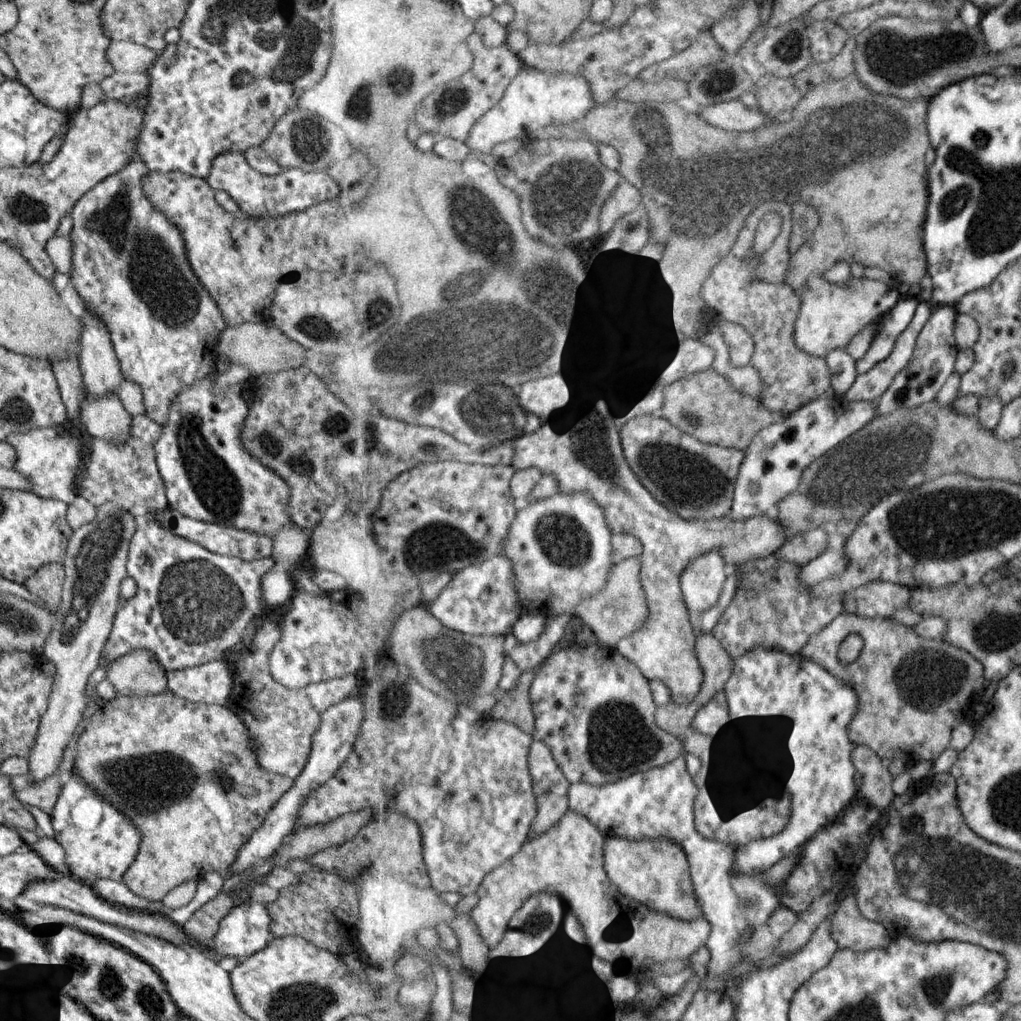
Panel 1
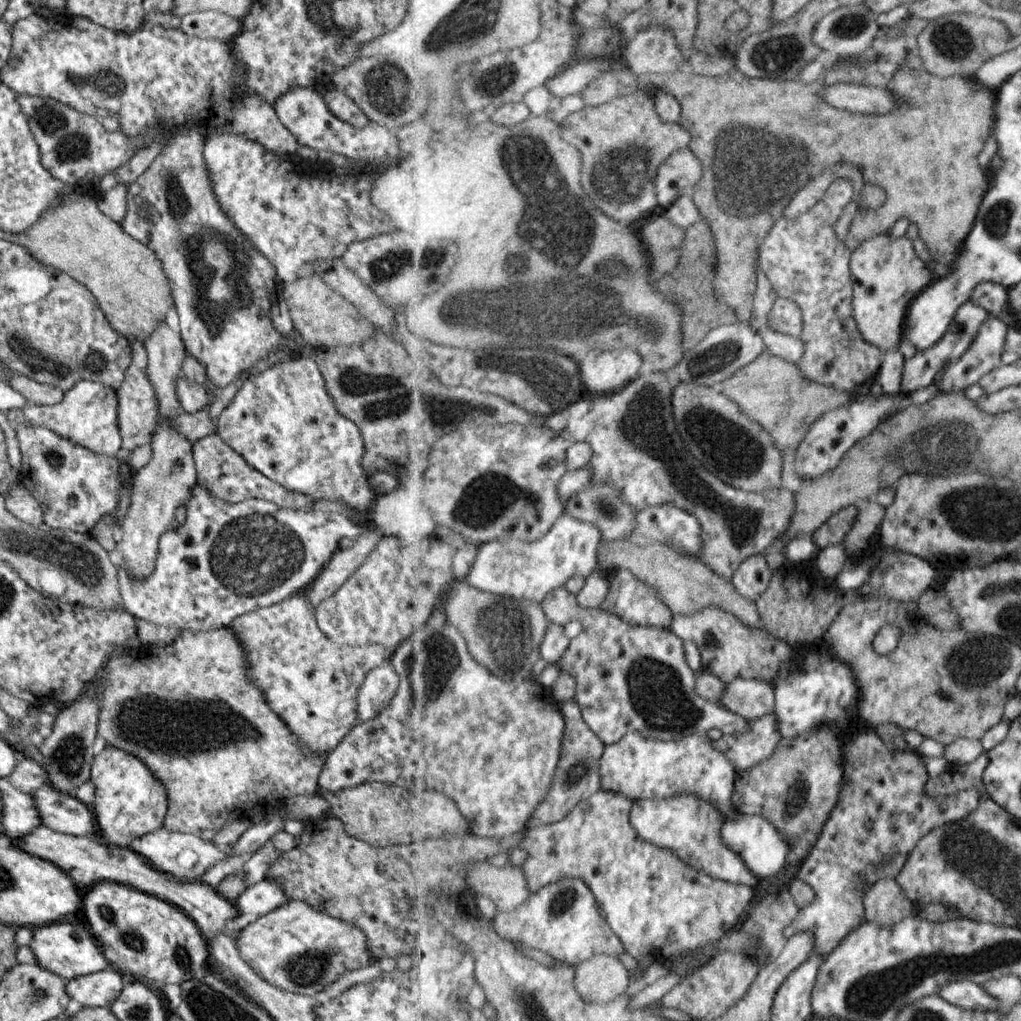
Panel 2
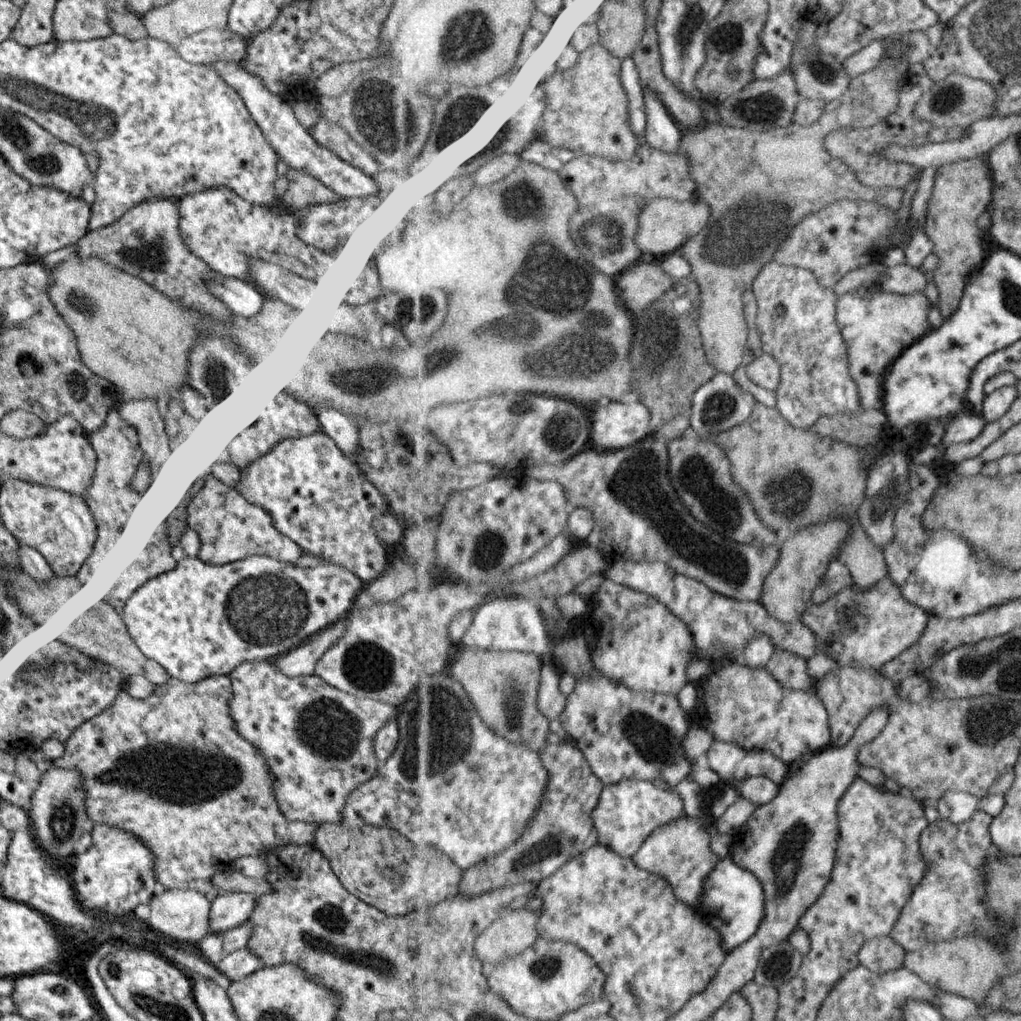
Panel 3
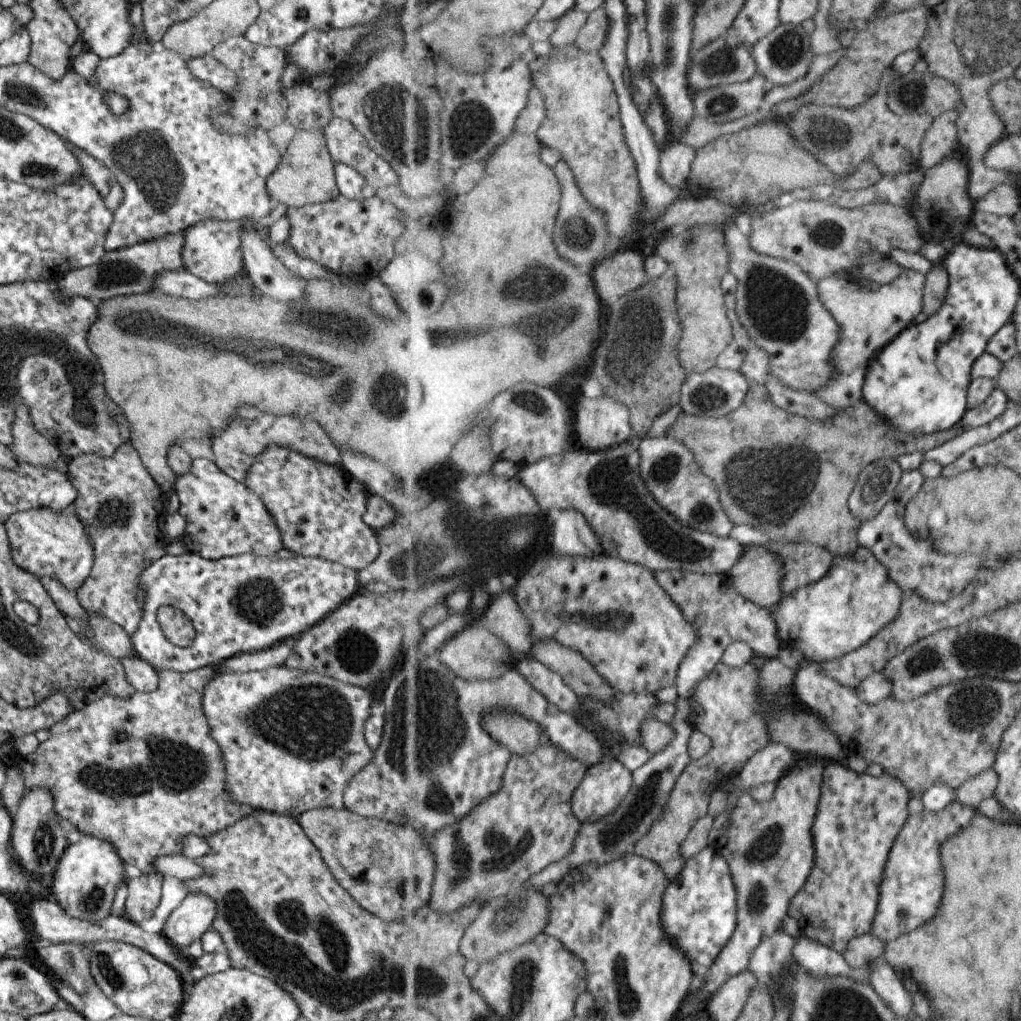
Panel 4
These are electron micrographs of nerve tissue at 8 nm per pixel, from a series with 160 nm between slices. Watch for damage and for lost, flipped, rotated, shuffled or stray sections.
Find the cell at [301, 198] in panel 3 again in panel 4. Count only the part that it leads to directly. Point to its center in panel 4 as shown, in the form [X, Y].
[304, 177]

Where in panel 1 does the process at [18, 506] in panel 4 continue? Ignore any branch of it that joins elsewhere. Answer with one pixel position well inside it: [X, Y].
[49, 456]

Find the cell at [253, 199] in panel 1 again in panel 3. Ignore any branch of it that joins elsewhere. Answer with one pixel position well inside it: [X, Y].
[294, 145]

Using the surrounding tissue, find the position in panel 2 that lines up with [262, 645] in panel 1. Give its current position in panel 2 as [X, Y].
[309, 597]

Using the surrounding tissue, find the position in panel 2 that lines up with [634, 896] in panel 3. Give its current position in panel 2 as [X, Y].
[636, 846]

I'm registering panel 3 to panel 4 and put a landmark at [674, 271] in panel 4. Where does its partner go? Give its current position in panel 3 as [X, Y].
[680, 277]

